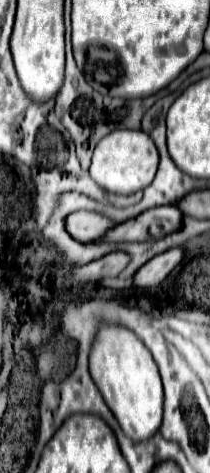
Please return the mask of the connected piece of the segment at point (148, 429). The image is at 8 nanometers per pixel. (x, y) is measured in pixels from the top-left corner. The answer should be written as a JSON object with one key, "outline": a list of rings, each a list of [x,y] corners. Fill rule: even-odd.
{"outline":[[[103,325],[89,355],[89,371],[107,407],[131,441],[139,443],[141,439],[151,439],[159,431],[163,421],[161,377],[149,349],[133,331],[117,325]]]}

